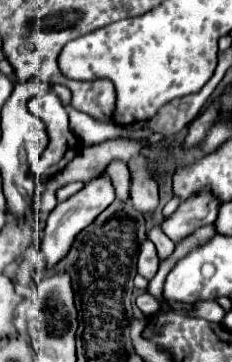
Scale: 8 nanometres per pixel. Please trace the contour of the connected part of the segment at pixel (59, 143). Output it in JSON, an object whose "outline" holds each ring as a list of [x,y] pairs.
{"outline":[[[54,91],[42,97],[32,97],[27,103],[32,115],[40,117],[48,129],[50,143],[44,151],[44,177],[62,171],[80,151],[80,141],[68,125],[68,111]]]}

